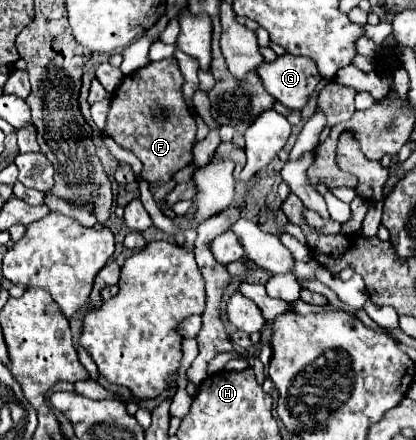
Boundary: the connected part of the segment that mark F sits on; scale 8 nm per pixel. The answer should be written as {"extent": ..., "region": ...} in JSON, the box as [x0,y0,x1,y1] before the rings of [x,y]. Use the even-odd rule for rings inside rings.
{"extent":[106,58,196,184],"region":[[[174,58],[150,62],[144,68],[124,76],[108,110],[106,134],[110,134],[126,150],[132,150],[144,164],[144,180],[150,184],[166,184],[172,174],[192,162],[190,148],[196,140],[196,122],[188,112],[182,96],[184,78]],[[160,106],[166,116],[158,120],[154,110]]]}

